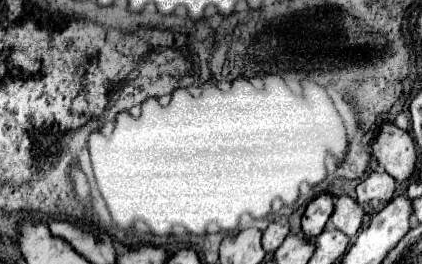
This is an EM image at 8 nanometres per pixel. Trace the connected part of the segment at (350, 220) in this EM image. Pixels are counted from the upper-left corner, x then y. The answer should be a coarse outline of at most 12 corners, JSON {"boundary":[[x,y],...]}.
{"boundary":[[349,195],[335,203],[331,223],[355,237],[363,207]]}

